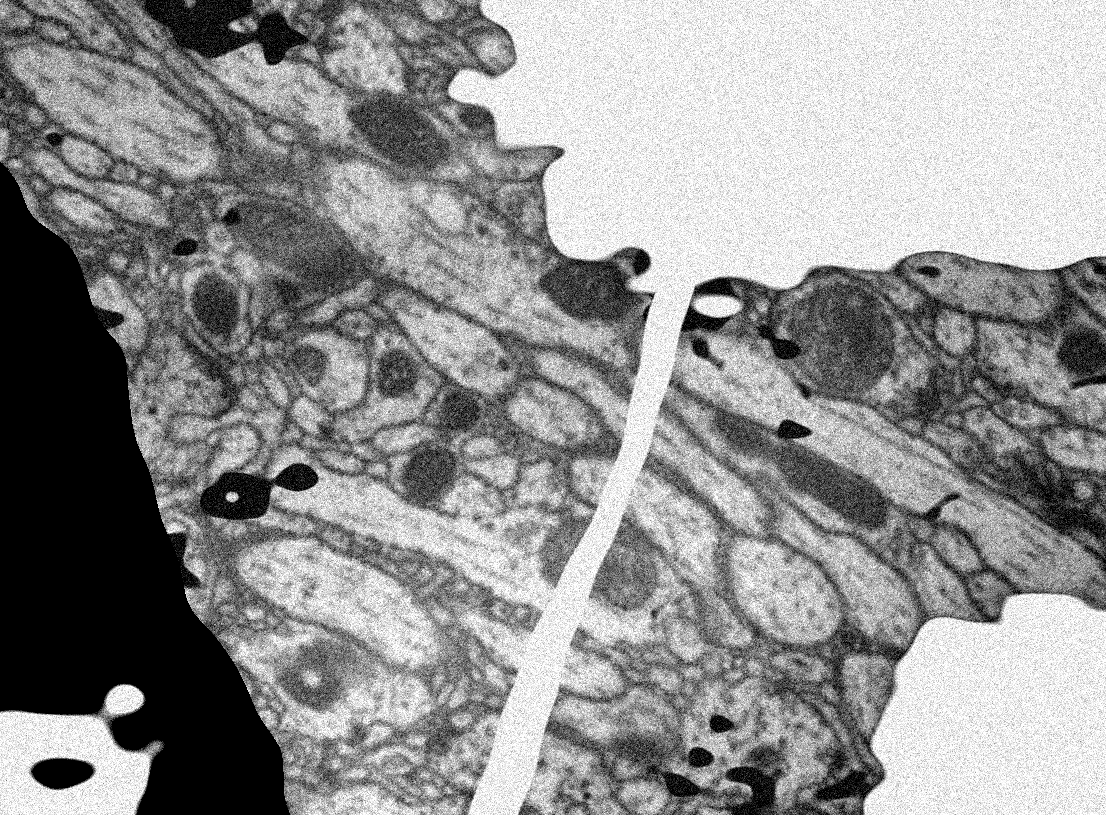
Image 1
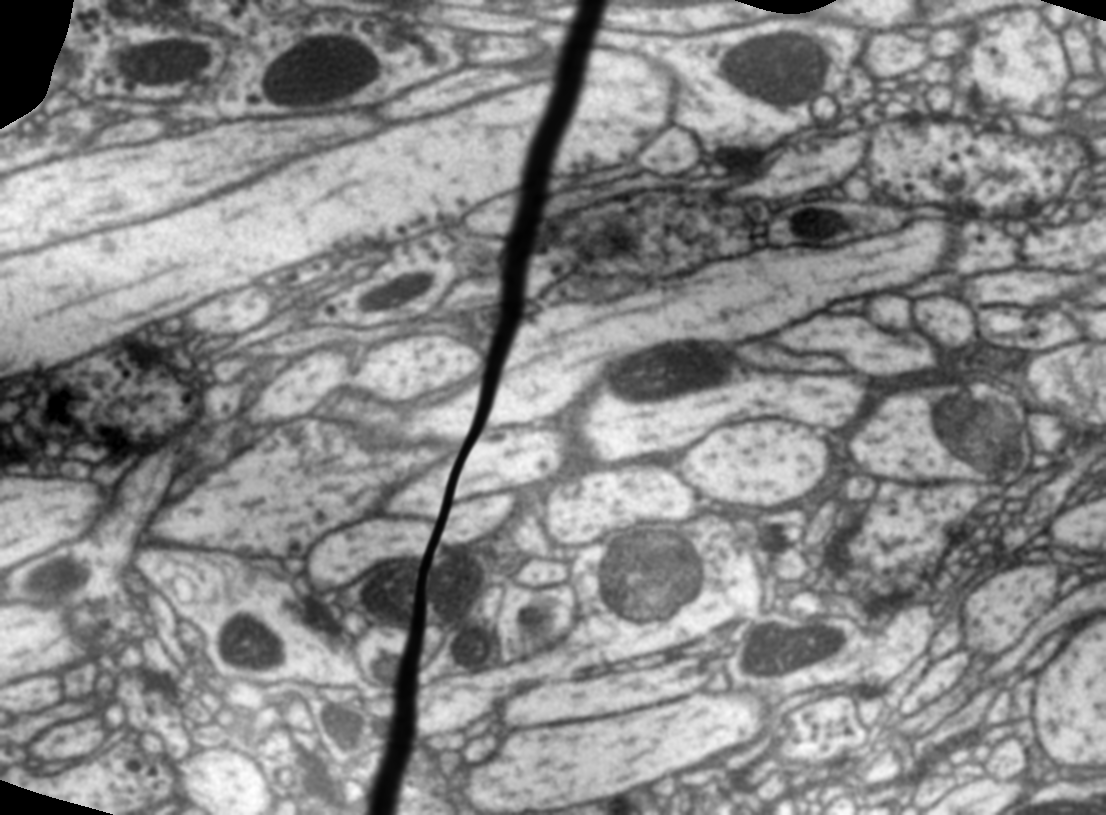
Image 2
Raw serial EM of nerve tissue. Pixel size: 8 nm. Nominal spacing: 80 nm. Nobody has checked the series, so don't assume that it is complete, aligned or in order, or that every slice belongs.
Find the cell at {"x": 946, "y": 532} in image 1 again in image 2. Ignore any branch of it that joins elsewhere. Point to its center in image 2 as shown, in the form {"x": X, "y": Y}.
{"x": 891, "y": 309}

